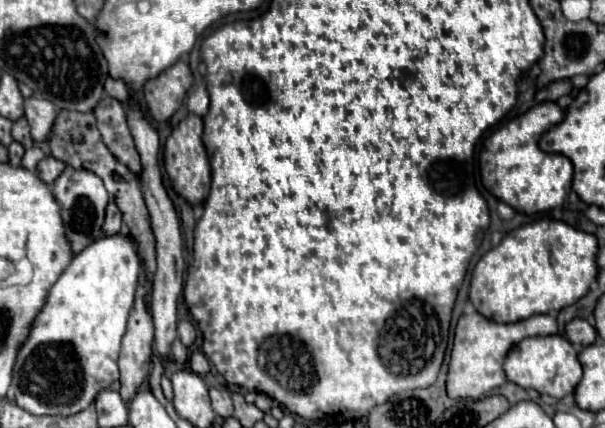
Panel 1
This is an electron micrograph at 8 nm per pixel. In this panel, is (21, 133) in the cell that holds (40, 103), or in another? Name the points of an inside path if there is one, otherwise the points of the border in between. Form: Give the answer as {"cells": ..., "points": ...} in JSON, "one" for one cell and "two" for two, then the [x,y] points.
{"cells":"two","points":[[23,117],[26,117],[26,120],[28,121],[29,127],[31,128],[31,137],[33,138],[33,141],[36,144]]}

